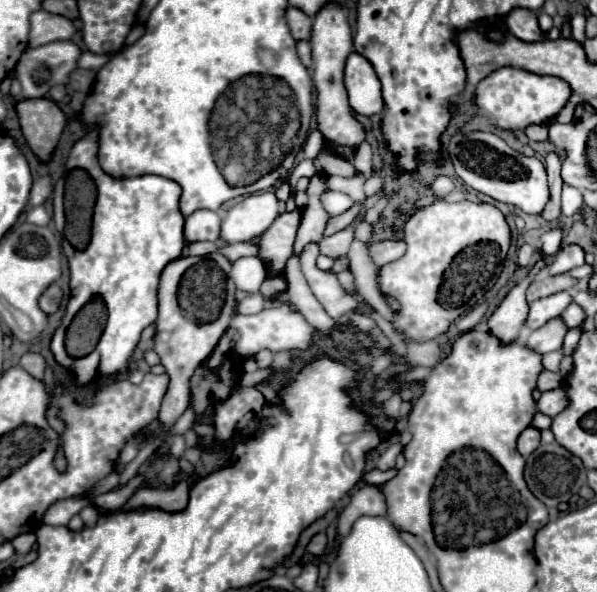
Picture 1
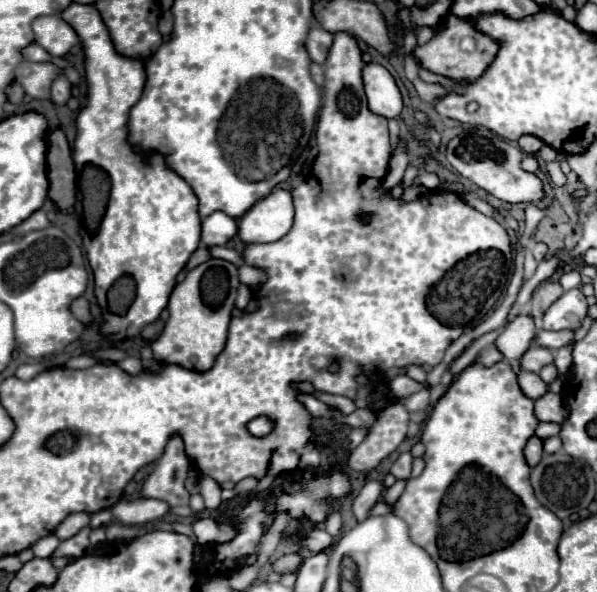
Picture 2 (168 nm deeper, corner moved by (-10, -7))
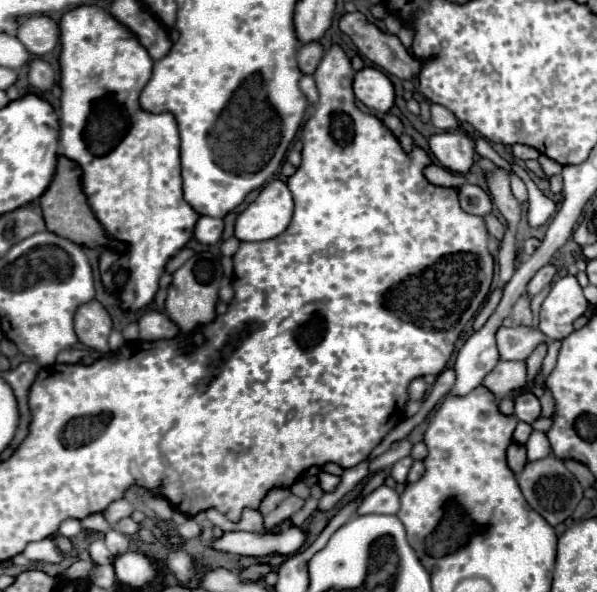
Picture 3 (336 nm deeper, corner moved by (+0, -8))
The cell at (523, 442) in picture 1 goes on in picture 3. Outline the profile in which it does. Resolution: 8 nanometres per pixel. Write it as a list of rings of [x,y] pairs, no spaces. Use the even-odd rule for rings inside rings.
[[[511,443],[507,447],[507,465],[509,465],[509,469],[515,471],[515,473],[519,473],[521,467],[525,467],[525,463],[527,463],[527,451],[525,451],[525,447],[519,445],[519,443]]]

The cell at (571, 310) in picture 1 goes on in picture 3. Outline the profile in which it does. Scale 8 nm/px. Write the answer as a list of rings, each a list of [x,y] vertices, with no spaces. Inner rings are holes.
[[[499,327],[497,349],[501,361],[527,361],[531,351],[547,337],[533,327]]]

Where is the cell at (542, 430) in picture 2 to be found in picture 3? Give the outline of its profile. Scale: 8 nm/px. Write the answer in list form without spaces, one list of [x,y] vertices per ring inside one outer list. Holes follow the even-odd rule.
[[[517,423],[517,427],[515,427],[515,433],[513,433],[513,441],[515,443],[521,443],[521,445],[525,445],[527,443],[527,439],[529,439],[529,435],[531,435],[531,425],[529,423]]]

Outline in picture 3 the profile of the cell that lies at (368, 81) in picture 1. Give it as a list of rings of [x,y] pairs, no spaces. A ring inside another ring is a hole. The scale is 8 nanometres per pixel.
[[[363,67],[353,81],[357,99],[371,111],[387,113],[395,103],[395,89],[391,79],[377,67]]]

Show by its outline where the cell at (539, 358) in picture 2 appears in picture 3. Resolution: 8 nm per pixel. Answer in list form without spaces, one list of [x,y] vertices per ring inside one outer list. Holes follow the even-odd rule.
[[[499,361],[495,369],[483,379],[483,387],[493,393],[497,401],[511,397],[527,383],[527,365],[523,361]]]

